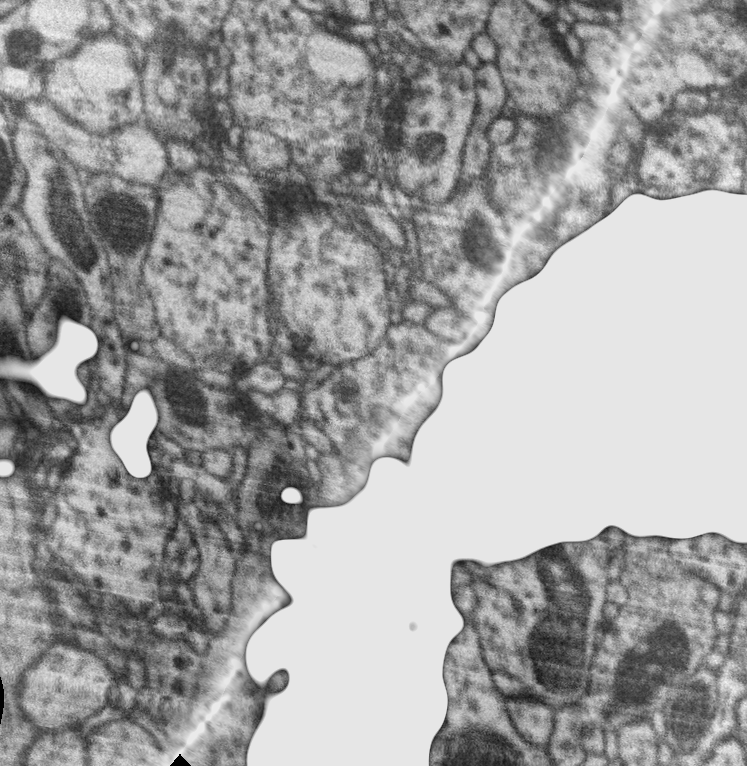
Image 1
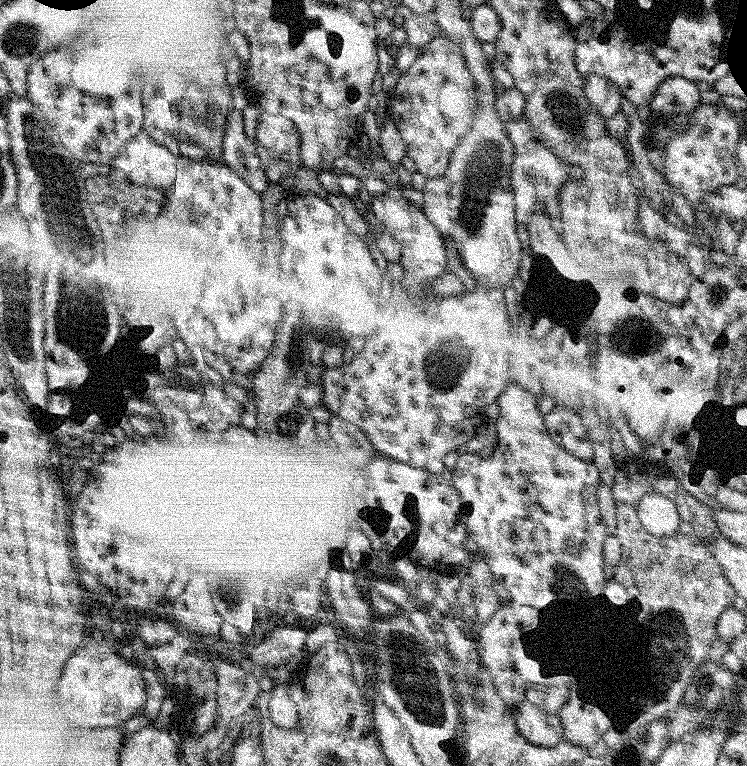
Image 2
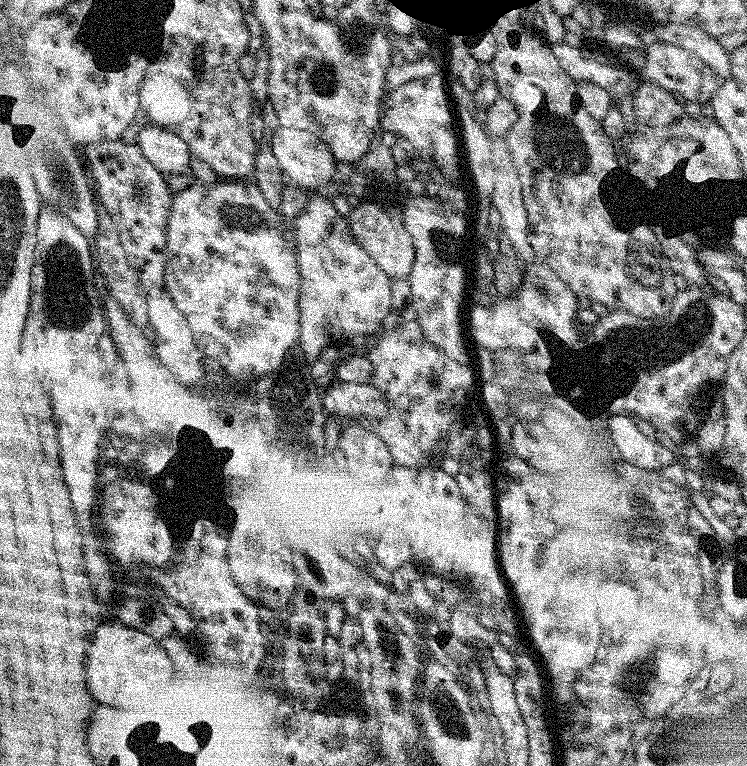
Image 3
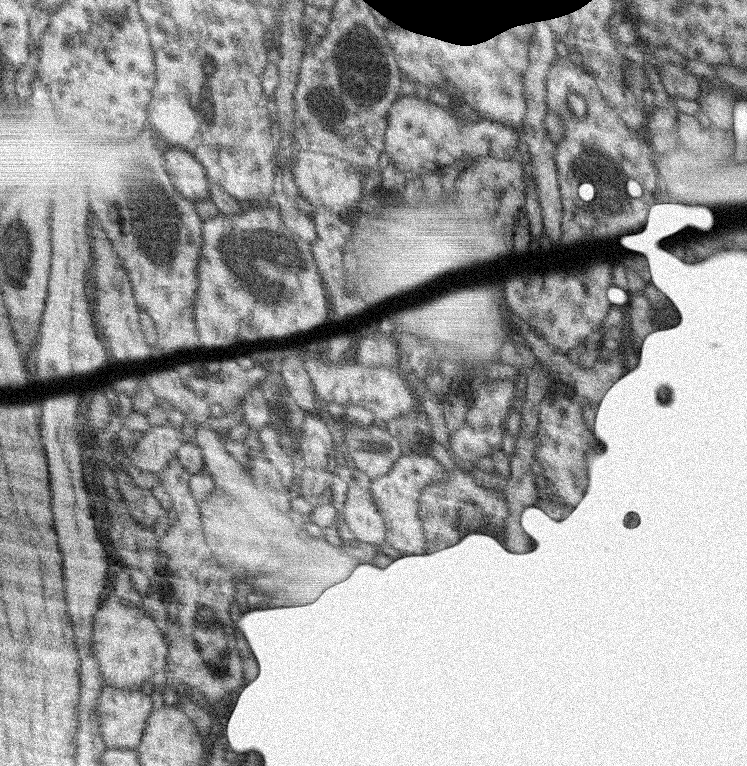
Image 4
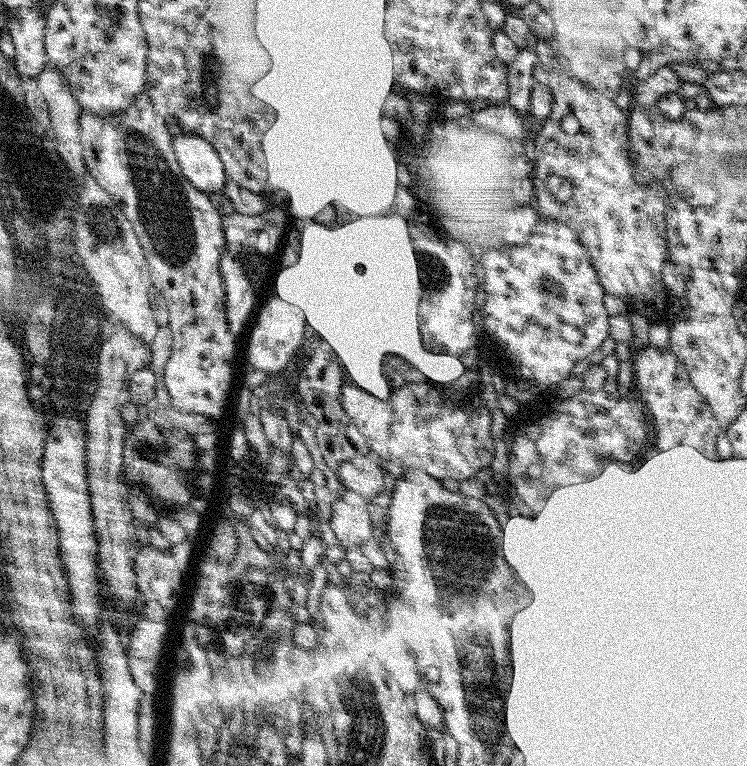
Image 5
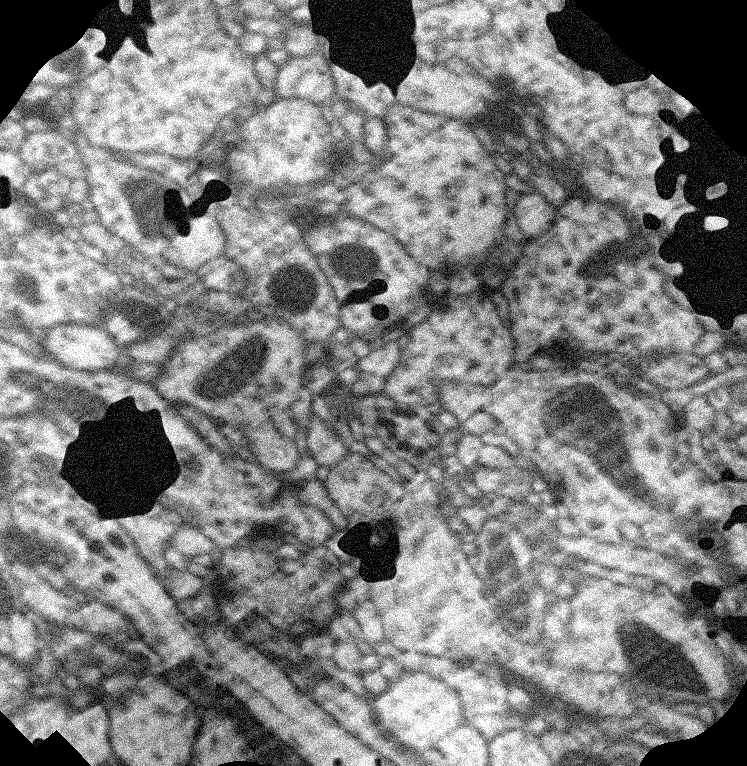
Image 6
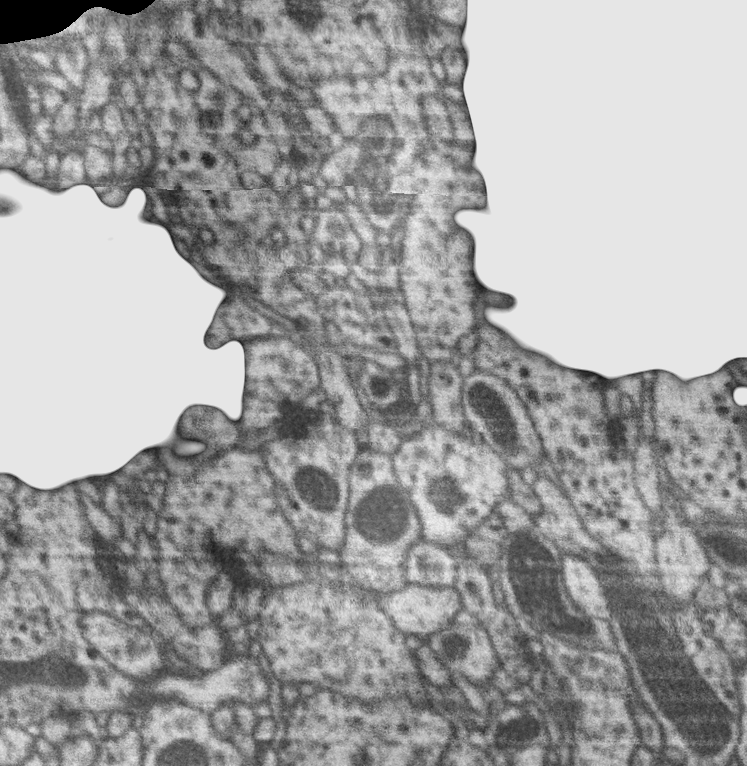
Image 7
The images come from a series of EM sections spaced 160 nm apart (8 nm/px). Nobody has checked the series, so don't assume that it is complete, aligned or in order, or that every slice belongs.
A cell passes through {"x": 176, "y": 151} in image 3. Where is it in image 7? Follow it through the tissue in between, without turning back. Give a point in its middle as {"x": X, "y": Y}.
{"x": 588, "y": 594}

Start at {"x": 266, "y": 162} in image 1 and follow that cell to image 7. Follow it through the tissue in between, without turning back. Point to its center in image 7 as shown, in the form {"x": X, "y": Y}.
{"x": 421, "y": 610}

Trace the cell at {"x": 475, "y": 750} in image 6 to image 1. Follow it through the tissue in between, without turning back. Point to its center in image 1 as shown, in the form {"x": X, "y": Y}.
{"x": 58, "y": 757}

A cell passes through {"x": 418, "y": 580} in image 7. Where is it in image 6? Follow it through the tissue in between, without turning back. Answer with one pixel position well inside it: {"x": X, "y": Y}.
{"x": 228, "y": 276}

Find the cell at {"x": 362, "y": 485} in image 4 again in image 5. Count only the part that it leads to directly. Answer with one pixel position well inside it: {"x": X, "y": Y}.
{"x": 352, "y": 525}

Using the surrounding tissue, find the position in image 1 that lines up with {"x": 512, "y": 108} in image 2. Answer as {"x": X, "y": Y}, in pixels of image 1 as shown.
{"x": 518, "y": 131}

